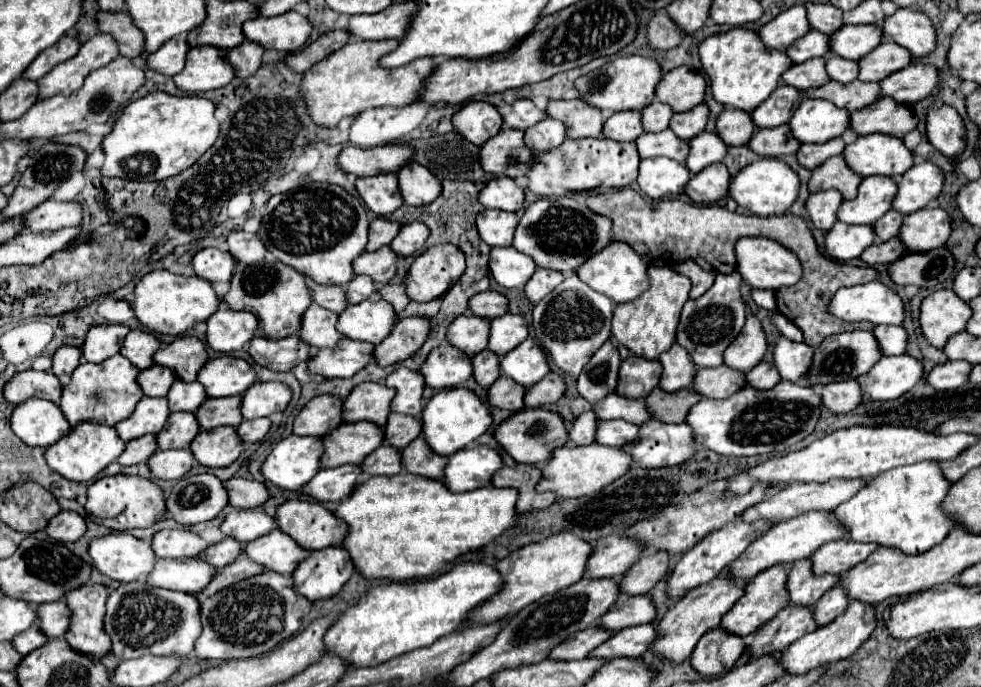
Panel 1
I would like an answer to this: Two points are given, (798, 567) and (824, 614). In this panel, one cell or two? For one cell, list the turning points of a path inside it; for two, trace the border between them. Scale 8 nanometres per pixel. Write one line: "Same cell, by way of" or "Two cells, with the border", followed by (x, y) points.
Two cells, with the border (813, 609), (819, 598), (822, 598), (827, 590), (840, 583)

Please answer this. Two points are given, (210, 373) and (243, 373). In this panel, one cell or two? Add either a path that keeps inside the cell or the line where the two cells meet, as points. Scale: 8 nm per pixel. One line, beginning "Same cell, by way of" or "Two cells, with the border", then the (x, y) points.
Same cell, by way of (229, 377)

